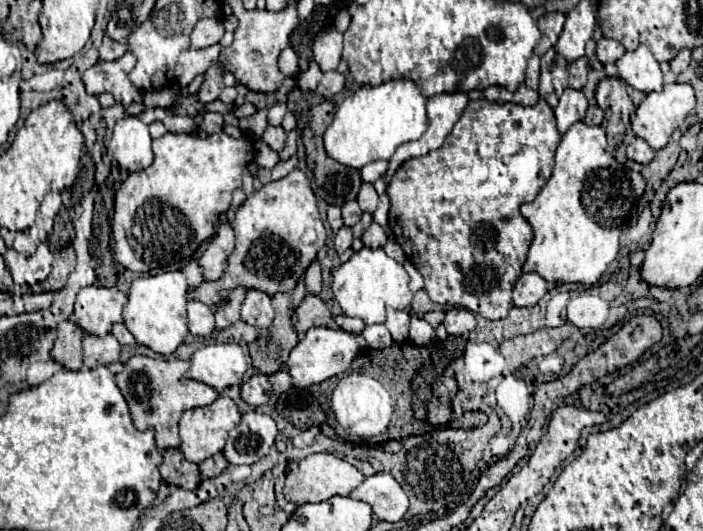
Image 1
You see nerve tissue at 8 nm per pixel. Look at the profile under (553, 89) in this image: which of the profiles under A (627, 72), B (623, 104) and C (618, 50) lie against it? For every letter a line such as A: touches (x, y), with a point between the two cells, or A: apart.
A: apart
B: apart
C: apart

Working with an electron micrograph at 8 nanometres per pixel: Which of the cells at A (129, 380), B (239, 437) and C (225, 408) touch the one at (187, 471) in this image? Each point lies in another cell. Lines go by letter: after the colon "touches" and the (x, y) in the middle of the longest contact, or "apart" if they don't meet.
A: touches (170, 447)
B: apart
C: touches (186, 458)

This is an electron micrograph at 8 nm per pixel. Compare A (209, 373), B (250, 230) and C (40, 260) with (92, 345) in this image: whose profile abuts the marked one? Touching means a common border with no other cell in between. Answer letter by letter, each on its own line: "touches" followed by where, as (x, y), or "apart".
A: apart
B: apart
C: apart

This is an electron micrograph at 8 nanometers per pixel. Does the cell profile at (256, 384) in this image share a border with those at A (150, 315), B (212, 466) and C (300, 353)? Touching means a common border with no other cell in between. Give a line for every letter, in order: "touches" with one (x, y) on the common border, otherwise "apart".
A: apart
B: apart
C: apart

